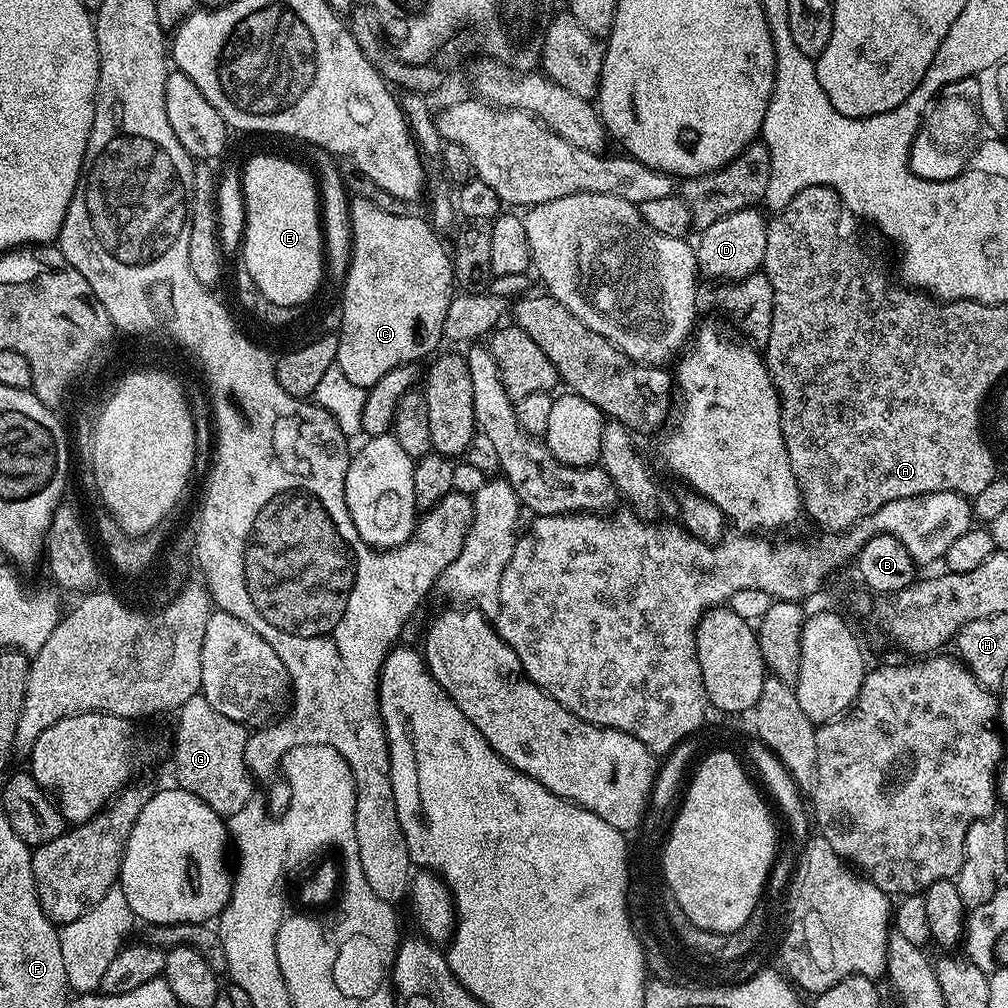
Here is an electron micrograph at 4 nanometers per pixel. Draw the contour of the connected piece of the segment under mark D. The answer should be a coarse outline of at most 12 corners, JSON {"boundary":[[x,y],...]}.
{"boundary":[[759,207],[703,228],[696,263],[716,280],[761,271],[768,220]]}

